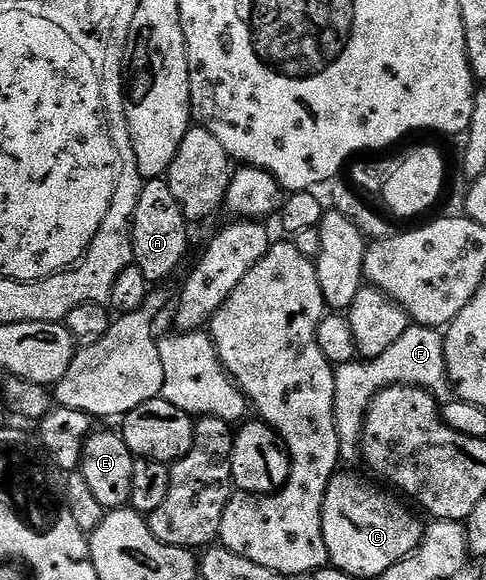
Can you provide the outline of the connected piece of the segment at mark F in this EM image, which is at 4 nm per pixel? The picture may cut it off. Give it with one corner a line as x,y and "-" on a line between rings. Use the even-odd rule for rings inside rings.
410,324
407,331
403,331
403,336
391,346
388,351
383,351
383,355
365,359
354,359
348,361
346,365
336,366
335,369
335,423
339,431
341,440
341,455
347,462
358,460
359,446
361,443
361,430
365,427
365,413
369,410
369,402
372,401
376,393
381,389
386,389
392,385
414,385
417,389
426,389
432,393
438,403
454,400
455,390
449,381
447,373
447,359
445,358
445,335
440,328
431,325

